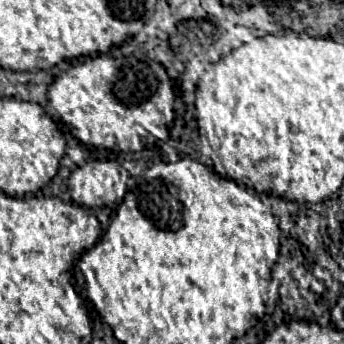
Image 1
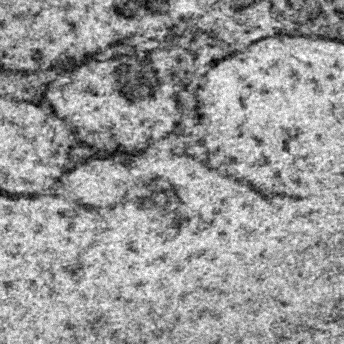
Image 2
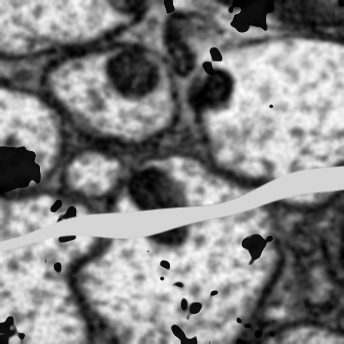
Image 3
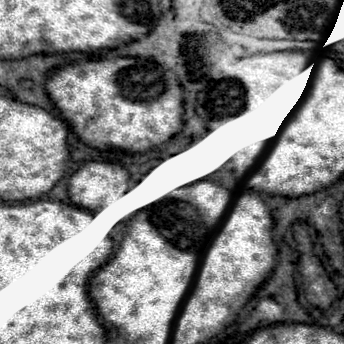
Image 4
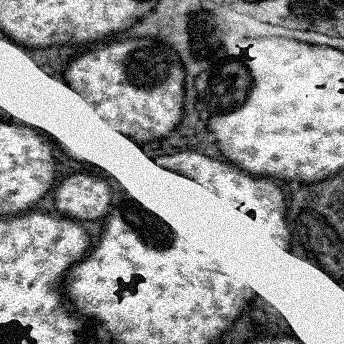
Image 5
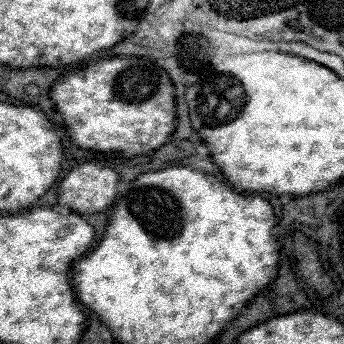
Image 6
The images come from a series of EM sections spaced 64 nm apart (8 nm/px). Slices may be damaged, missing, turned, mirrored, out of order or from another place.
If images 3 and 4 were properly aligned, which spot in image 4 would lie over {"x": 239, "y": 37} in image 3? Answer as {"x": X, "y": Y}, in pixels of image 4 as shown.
{"x": 248, "y": 49}

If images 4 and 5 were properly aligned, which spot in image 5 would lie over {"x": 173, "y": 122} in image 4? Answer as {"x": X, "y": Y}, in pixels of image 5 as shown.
{"x": 174, "y": 112}

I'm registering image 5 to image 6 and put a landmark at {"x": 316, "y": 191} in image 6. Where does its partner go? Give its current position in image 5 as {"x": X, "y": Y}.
{"x": 325, "y": 179}

